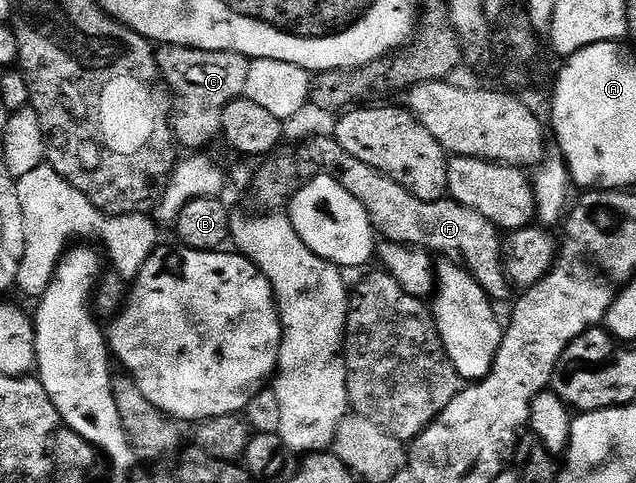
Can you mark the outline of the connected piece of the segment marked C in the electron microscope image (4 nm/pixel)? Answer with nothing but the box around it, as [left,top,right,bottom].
[156,45,250,152]

